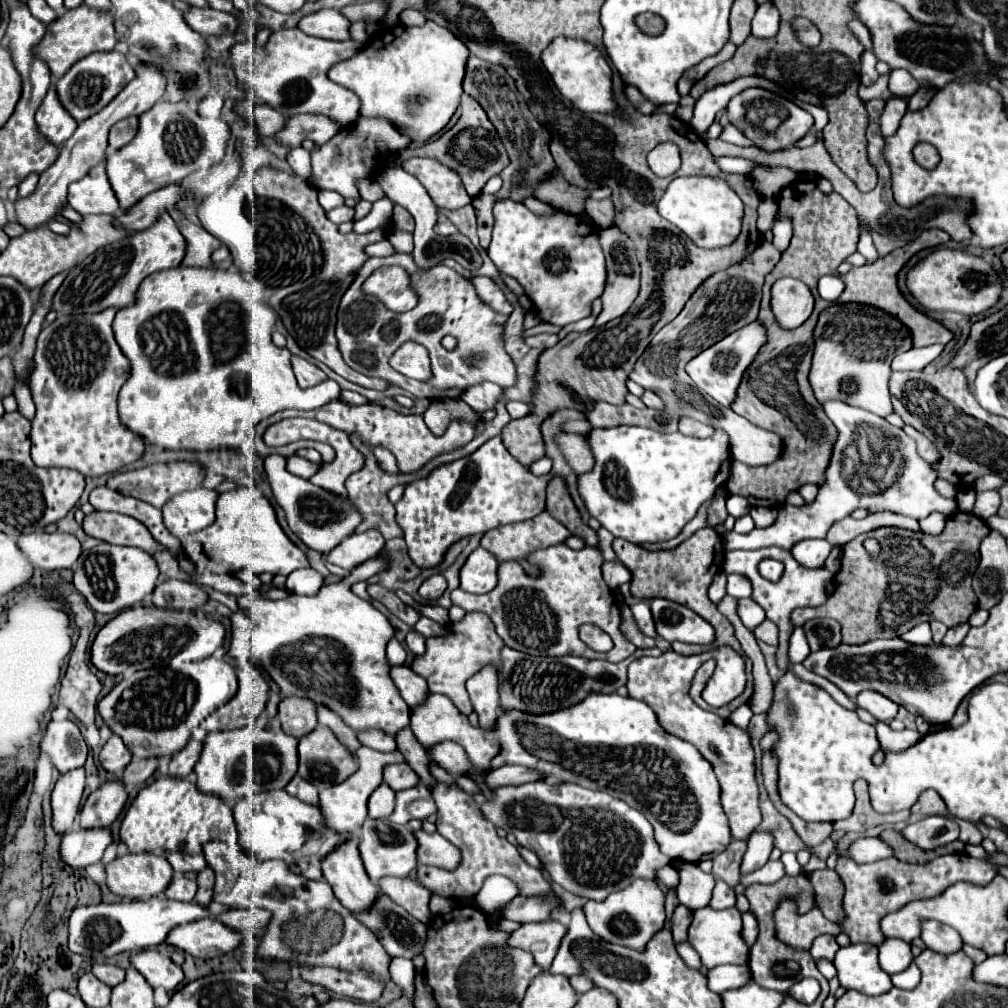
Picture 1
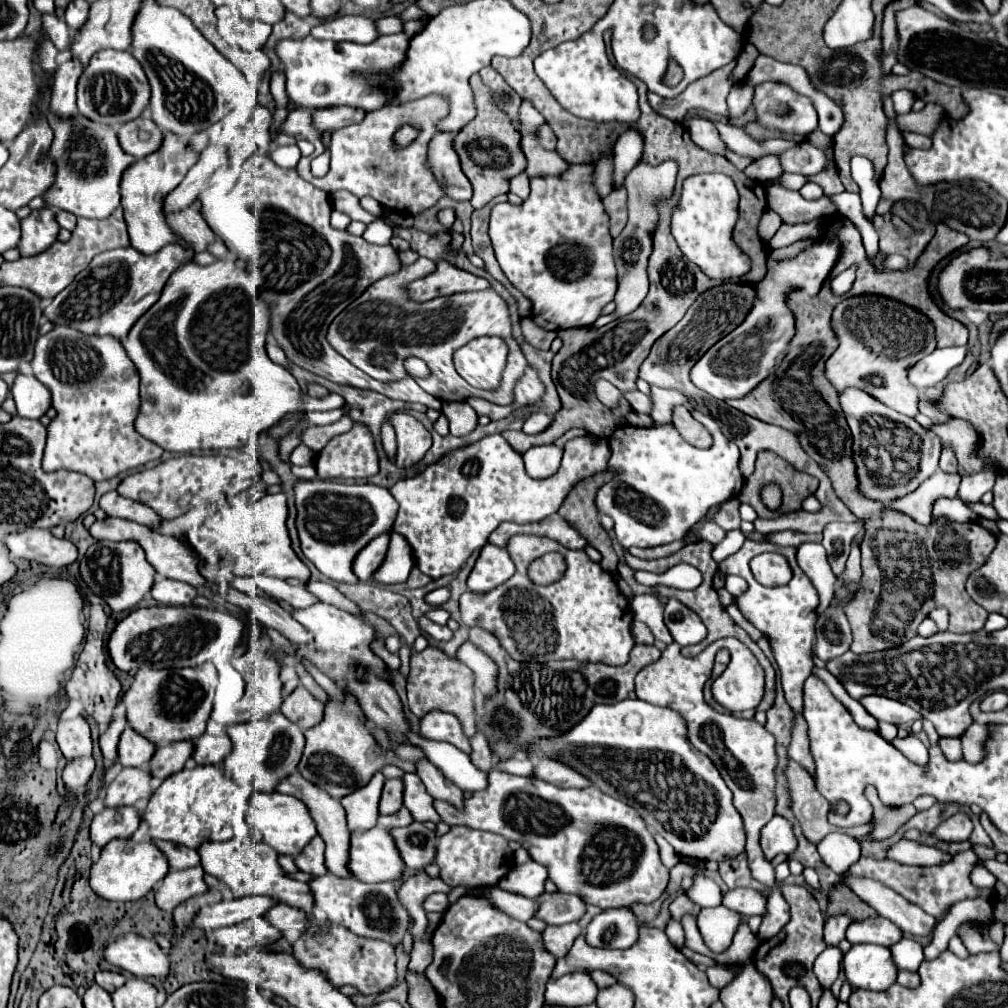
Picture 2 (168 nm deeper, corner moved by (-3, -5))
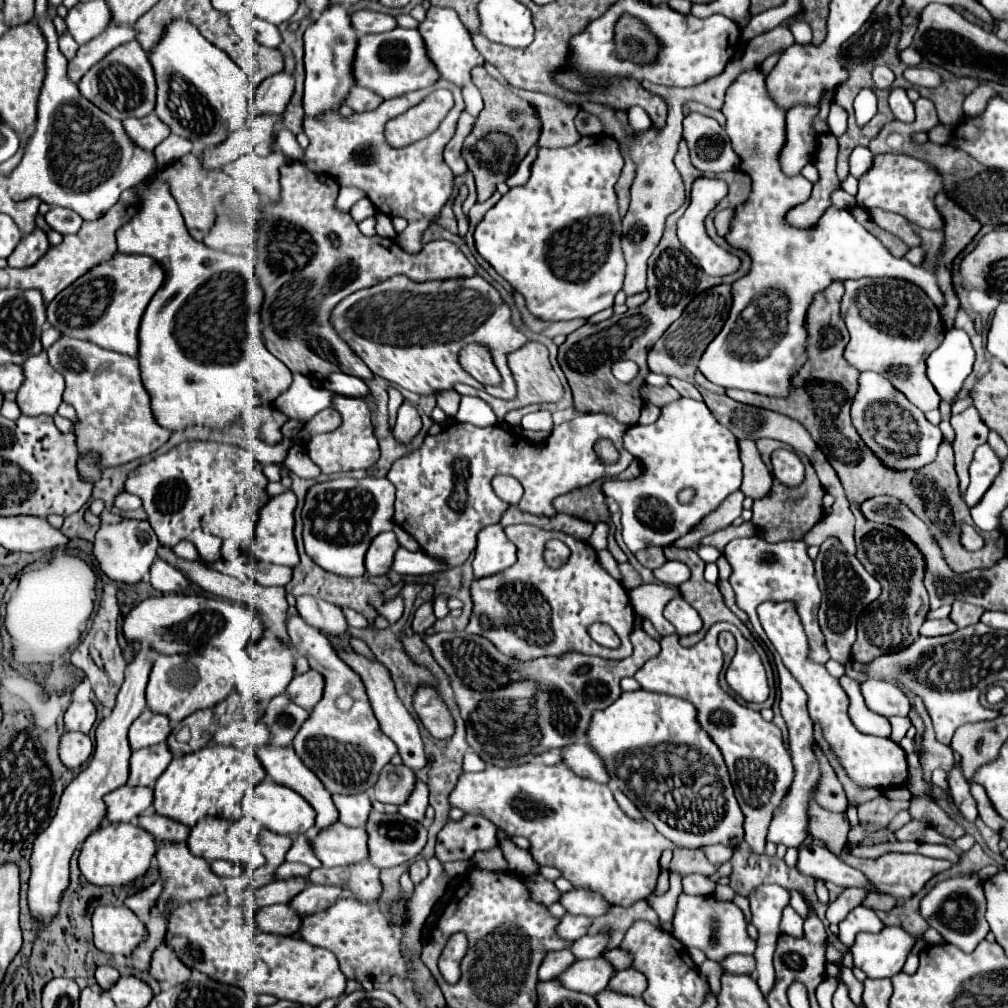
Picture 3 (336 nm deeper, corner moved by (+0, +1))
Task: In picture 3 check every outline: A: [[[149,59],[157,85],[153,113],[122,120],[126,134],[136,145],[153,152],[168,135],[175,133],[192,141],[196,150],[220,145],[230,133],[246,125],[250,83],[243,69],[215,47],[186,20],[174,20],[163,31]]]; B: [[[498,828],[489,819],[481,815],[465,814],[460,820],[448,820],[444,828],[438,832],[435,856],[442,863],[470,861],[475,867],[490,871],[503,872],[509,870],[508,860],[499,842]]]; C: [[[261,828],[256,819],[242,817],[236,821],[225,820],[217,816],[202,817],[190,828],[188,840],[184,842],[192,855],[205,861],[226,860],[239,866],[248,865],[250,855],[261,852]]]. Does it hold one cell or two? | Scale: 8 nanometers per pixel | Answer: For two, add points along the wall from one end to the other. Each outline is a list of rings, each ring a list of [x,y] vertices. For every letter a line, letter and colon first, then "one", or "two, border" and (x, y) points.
A: two, border (153, 113), (163, 122), (171, 132)
B: two, border (499, 842), (493, 847), (477, 851), (471, 859)
C: one

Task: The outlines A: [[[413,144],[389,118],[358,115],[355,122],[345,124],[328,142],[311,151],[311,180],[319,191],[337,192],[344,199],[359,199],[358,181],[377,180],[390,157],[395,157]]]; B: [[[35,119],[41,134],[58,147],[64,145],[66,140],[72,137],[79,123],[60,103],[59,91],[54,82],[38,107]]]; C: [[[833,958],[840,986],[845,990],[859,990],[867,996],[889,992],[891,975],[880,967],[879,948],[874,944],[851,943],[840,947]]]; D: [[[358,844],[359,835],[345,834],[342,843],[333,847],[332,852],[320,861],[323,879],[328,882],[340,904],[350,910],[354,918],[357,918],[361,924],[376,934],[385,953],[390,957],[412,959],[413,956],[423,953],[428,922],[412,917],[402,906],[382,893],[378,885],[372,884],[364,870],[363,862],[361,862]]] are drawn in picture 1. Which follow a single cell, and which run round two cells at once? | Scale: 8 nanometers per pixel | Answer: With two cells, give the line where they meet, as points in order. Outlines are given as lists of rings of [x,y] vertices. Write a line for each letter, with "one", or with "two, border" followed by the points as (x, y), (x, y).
A: one
B: one
C: one
D: two, border (381, 891), (366, 909), (353, 913)

